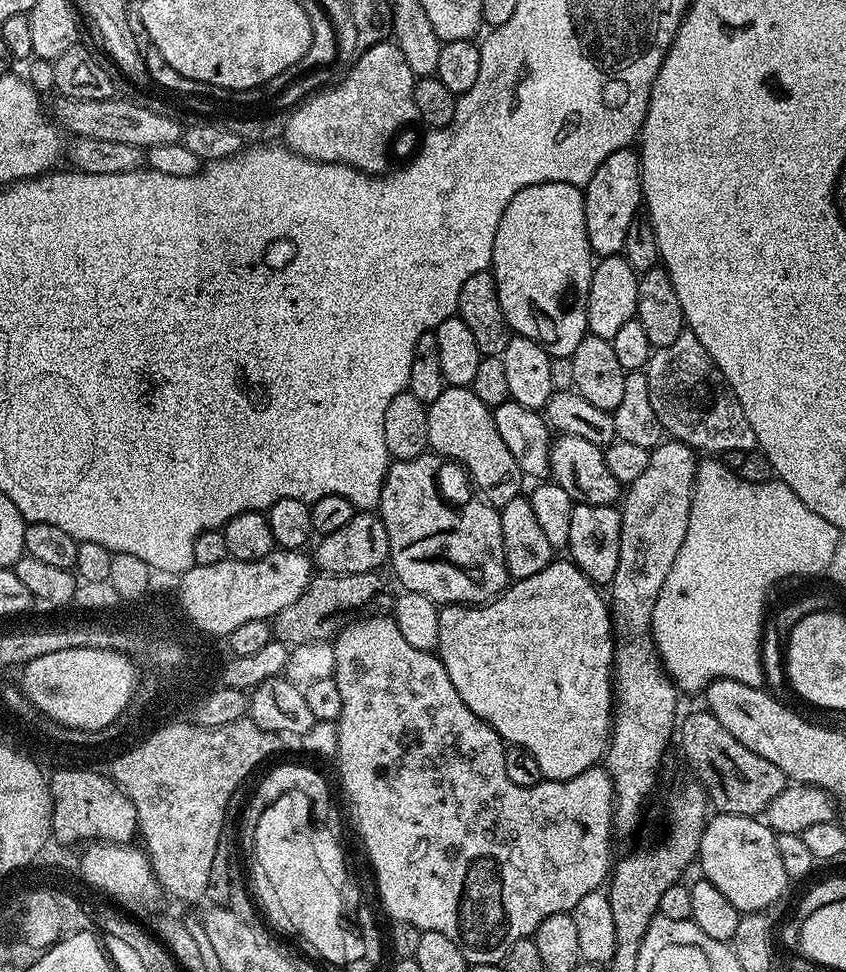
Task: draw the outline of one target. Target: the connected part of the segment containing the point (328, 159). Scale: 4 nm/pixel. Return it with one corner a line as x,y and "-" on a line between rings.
395,42
374,45
345,72
348,73
341,84
336,84
325,92
317,91
291,109
283,139
287,147
303,156
305,160
320,160
323,164
349,164
351,168
356,168
360,172
383,173
388,160
388,143
391,142
392,135
403,124
417,119
414,86
418,77
411,72
409,63
403,58
402,50

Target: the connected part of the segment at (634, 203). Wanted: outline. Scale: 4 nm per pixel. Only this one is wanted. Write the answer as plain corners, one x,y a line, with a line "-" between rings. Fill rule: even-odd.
635,147
614,150
594,170
594,178
583,185
584,213
586,214
586,234
597,257
618,256
624,251
626,230
630,222
637,219
642,208
640,195
640,153

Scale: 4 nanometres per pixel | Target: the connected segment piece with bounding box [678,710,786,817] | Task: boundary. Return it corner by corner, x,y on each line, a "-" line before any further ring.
707,710
683,717
678,728
678,744
692,767
695,779
702,785
713,809
730,816
759,817
770,801
778,798
786,787
786,777
774,762
766,762
754,750
746,750
718,718

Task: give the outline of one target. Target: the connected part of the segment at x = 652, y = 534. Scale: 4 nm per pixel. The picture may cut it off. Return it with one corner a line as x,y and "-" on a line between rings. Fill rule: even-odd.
665,439
657,448
651,449
652,457
646,466
645,472
639,477
634,478
634,482
623,493
622,507
620,508
620,549
618,550
618,570
614,574
610,591
612,591
612,600
610,596
610,615
612,618
612,627
614,636
618,643
614,648
614,659
612,661
612,674
614,677
614,711
612,713
612,735
608,751
606,753
606,767
608,773
612,776
612,782
616,786
616,802
612,810
612,827
624,832
632,832
640,824
640,811
644,808
644,803
648,800
648,795
656,788
656,771
660,768
660,763
664,760
664,751
668,748
668,743
673,743
674,733
678,728
678,716
676,720
676,696
678,689
672,682
667,672
664,671
664,665
660,663
660,657
656,651
656,645
652,643
652,615
654,614
654,602
658,602
658,590
662,590
662,582
666,582
666,574
670,574
674,558
678,558
678,550
682,550
682,542
686,538
686,530
690,522
690,506
692,505
692,495
696,489
696,470
698,467
698,456
690,445
675,439

